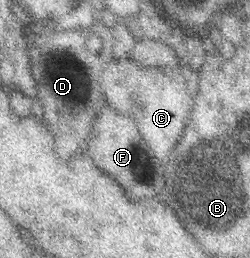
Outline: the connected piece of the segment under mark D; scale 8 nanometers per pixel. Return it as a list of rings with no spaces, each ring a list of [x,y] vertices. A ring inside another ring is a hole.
[[[104,19],[90,28],[82,30],[54,29],[41,23],[22,23],[22,39],[32,60],[32,76],[36,80],[38,100],[44,110],[46,126],[52,132],[56,156],[62,160],[74,160],[84,154],[88,134],[94,126],[94,120],[100,112],[102,92],[100,92],[100,74],[104,66],[112,60],[111,27]],[[70,62],[70,66],[68,66]]]

